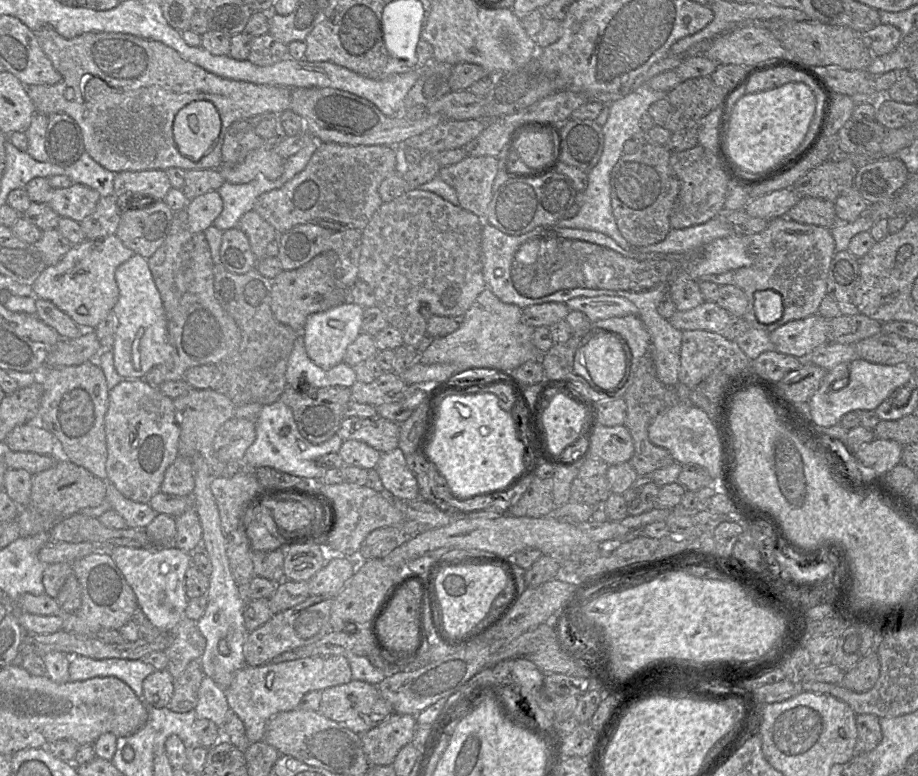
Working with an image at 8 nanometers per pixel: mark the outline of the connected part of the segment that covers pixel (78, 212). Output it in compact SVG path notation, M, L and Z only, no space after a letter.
M73 183L68 188L54 188L48 205L60 216L82 222L97 206L100 194L85 185Z

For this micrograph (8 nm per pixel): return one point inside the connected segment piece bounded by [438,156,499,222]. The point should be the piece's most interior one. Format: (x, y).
(472, 178)

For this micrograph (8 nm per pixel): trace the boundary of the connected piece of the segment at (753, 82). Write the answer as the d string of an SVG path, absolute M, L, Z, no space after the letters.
M788 67L771 68L758 72L751 78L747 87L742 87L732 96L730 102L733 102L734 99L741 96L744 92L769 91L792 82L805 84L812 90L817 101L815 122L818 122L826 99L823 88L816 80L806 74Z

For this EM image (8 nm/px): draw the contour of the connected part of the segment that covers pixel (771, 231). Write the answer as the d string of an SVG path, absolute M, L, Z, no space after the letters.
M785 216L770 220L762 232L742 238L752 264L733 271L733 284L747 297L748 306L742 317L751 328L771 333L789 321L818 313L819 306L827 294L828 271L836 253L835 241L829 228L799 223Z

